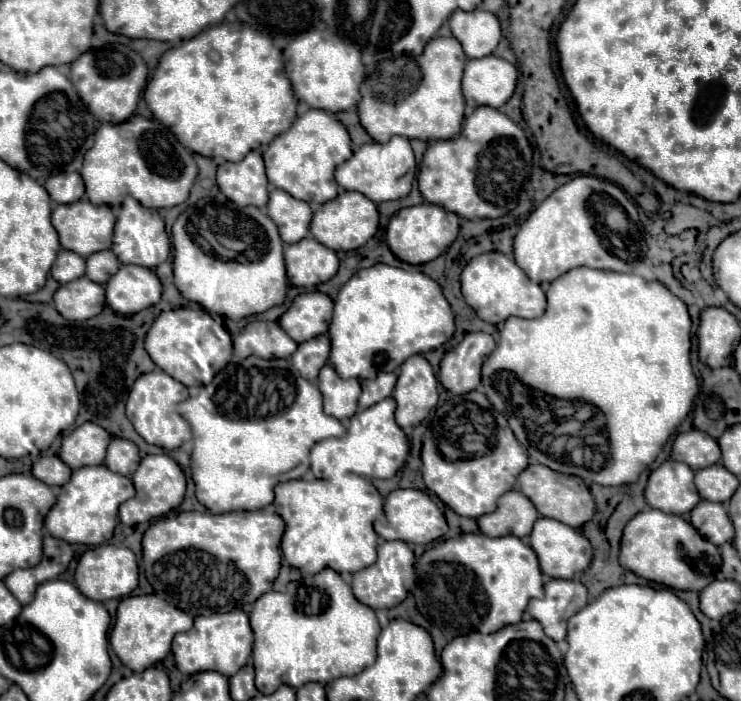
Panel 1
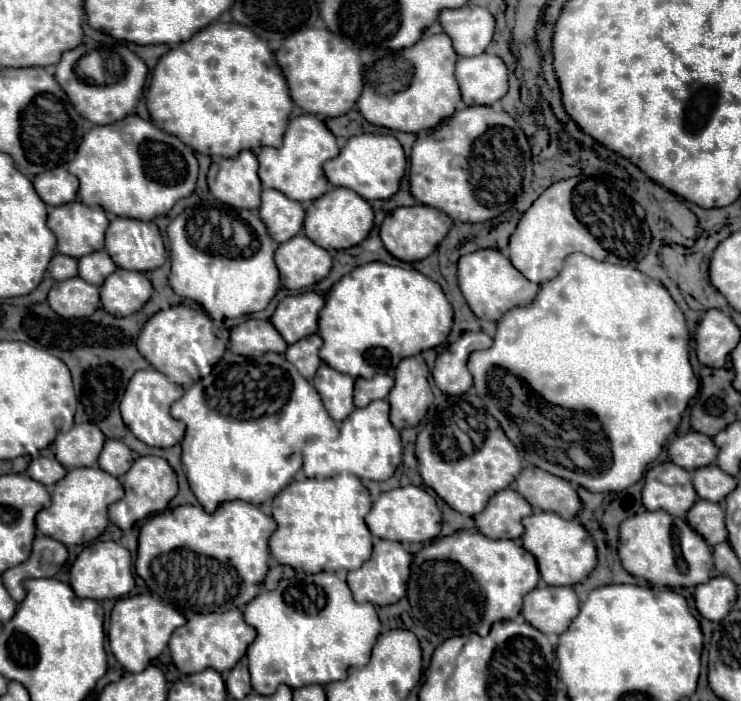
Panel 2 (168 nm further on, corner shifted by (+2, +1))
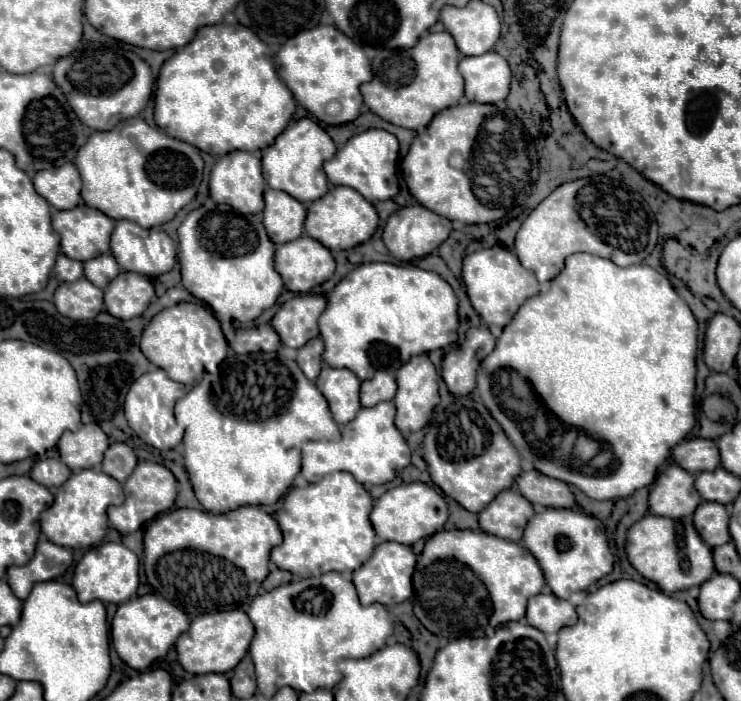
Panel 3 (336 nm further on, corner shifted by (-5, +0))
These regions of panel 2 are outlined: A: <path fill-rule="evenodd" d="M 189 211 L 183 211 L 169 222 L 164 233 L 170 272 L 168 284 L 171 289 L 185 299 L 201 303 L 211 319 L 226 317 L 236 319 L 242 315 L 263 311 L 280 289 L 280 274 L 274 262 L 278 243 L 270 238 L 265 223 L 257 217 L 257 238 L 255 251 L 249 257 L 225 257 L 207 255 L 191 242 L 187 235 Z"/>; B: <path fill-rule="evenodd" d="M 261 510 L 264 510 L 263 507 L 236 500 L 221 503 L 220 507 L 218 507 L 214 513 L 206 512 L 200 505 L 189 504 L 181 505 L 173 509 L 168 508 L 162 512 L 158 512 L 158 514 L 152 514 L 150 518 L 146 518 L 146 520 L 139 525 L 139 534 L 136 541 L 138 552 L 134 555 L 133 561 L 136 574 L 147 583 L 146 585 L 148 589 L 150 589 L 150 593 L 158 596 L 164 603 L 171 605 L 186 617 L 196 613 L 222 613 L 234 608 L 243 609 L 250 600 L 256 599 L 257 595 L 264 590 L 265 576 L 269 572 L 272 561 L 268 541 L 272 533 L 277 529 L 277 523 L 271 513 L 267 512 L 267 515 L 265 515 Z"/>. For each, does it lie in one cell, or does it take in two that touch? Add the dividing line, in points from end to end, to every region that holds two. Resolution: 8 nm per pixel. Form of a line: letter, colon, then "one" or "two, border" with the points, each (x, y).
A: one
B: one

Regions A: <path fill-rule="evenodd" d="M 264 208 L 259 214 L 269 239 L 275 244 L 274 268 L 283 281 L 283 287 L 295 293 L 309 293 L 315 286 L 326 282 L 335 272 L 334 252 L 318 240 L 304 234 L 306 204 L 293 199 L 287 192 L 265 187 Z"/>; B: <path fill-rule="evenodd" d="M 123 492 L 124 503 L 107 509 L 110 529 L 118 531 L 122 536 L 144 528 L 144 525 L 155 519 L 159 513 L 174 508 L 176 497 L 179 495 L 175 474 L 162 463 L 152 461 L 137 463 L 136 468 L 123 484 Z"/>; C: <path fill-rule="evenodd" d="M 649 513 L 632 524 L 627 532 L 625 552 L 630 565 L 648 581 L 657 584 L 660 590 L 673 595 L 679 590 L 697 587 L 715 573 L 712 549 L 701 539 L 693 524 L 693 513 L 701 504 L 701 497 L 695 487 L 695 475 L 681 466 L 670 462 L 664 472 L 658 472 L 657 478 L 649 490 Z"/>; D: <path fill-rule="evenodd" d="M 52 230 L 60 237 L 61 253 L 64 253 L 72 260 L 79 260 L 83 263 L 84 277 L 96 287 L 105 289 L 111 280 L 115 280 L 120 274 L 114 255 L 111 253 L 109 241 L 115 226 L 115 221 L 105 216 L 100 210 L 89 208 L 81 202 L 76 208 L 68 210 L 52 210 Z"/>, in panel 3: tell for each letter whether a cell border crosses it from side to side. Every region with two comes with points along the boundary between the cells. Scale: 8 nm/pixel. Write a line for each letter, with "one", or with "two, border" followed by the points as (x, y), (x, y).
A: two, border (303, 235), (289, 241), (276, 246)
B: one
C: two, border (649, 513), (674, 518), (692, 517)
D: two, border (110, 253), (102, 253), (83, 263)

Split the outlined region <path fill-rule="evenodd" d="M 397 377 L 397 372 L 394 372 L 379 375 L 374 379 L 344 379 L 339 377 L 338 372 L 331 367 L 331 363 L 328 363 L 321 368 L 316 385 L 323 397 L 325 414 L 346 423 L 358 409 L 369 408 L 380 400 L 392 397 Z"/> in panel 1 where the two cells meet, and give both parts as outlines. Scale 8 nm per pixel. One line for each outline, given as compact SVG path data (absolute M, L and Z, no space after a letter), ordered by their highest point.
M331 363L321 368L316 385L321 391L324 412L342 422L347 422L358 411L358 398L362 389L360 379L344 379L331 367Z
M394 372L379 375L374 379L360 379L362 392L358 398L358 409L369 408L380 400L392 397L397 377L397 372Z

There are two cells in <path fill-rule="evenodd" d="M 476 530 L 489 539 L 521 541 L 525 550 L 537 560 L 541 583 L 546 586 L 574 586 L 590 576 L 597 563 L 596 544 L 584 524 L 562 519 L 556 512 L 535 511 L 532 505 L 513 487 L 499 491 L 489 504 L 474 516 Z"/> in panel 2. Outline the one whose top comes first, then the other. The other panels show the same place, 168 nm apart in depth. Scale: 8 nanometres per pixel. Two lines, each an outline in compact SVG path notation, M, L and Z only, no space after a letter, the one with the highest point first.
M510 487L493 495L485 509L474 516L475 529L489 539L520 541L525 532L522 521L534 511L532 505Z
M534 511L523 519L525 532L520 541L537 560L541 583L546 586L574 586L590 576L597 563L596 544L584 524L562 519L556 512Z

